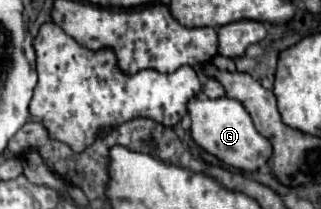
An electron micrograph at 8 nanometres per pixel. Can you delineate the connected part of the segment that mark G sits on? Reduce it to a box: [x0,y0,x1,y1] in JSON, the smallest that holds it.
[188,96,272,172]

